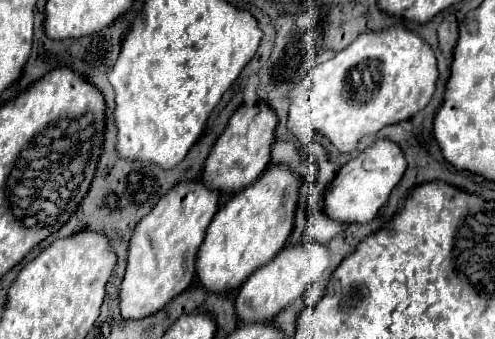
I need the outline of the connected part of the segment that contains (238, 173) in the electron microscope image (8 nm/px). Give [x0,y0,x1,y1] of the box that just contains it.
[203,107,277,193]

